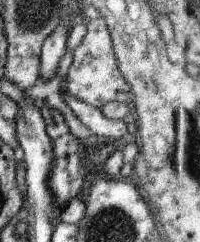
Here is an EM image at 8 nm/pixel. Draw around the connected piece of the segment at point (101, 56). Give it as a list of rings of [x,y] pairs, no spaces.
[[[105,18],[91,19],[87,24],[87,34],[81,40],[81,44],[75,48],[64,88],[65,92],[73,98],[100,109],[108,102],[133,103],[133,91],[119,70]]]

